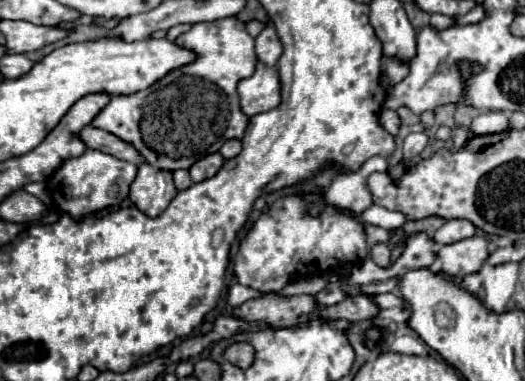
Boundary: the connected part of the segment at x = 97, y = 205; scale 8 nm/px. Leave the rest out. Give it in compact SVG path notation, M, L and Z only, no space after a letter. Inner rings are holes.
M87 149L81 157L67 159L59 167L59 171L51 177L53 185L49 191L51 191L55 205L63 213L69 213L71 217L81 219L93 211L101 211L101 209L111 207L111 205L119 205L127 197L135 175L137 175L137 167L133 163L121 161L113 155L97 151L97 149ZM113 183L115 183L115 195L111 195Z

